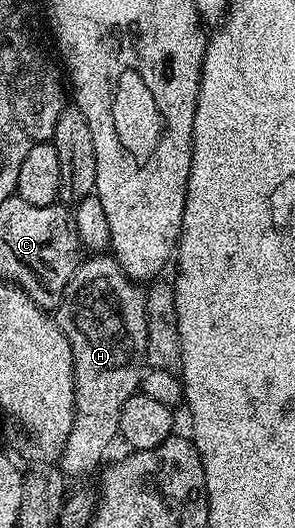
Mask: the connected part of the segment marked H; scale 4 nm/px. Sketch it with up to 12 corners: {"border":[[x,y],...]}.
{"border":[[109,253],[55,308],[75,421],[59,468],[93,470],[138,394],[146,292]]}

